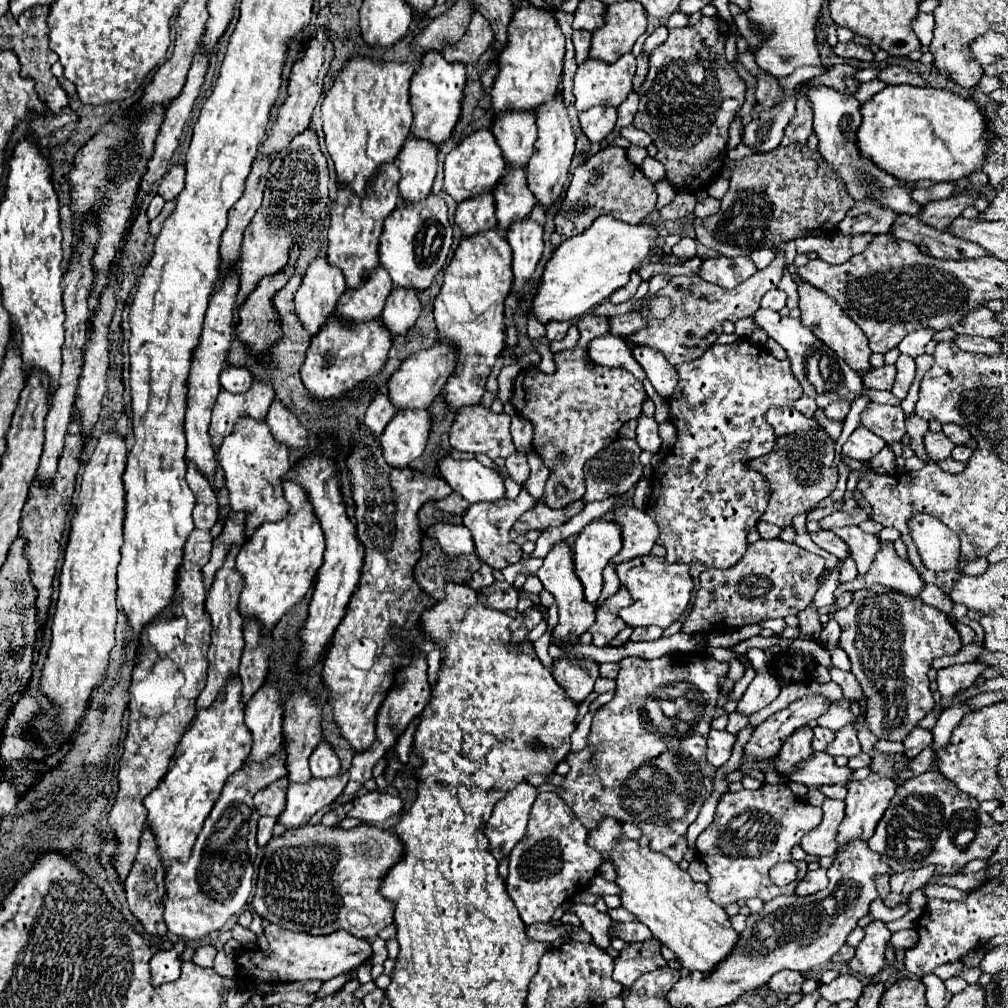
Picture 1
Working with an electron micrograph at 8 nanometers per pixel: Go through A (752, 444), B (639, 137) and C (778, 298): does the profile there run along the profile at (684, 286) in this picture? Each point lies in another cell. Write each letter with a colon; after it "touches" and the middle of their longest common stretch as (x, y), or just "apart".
A: touches (695, 358)
B: apart
C: touches (764, 294)

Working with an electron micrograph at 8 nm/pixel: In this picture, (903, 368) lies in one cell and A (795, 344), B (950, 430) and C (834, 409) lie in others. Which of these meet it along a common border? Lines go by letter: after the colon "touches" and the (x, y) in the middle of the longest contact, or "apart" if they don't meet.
A: touches (895, 395)
B: apart
C: apart

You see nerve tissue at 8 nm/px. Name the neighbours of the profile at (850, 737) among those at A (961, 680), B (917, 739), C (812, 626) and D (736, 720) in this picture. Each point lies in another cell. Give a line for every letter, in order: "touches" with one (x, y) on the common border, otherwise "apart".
A: apart
B: apart
C: apart
D: apart

